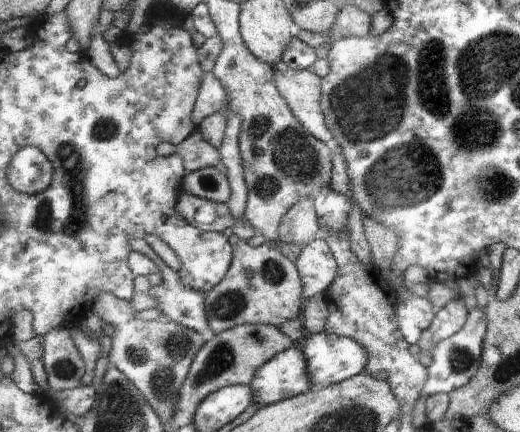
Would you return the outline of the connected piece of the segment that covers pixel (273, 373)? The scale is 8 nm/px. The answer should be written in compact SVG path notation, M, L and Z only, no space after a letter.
M294 347L263 364L249 384L253 401L260 407L298 396L310 386L304 353Z

